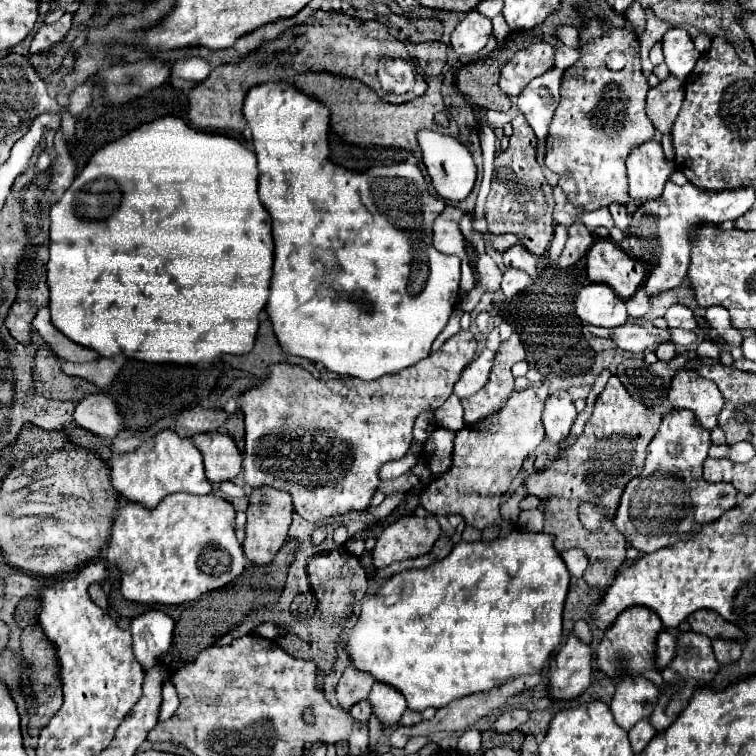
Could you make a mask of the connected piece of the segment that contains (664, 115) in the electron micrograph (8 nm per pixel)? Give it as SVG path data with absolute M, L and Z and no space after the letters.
M673 76L649 90L647 116L661 134L667 134L671 130L671 126L681 110L683 98L685 98L683 82L673 78Z

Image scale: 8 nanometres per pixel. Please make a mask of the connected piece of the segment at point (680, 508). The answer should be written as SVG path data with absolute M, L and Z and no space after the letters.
M669 410L663 414L661 428L647 448L643 472L625 486L613 516L609 516L609 510L603 506L581 504L581 524L593 534L601 532L603 524L613 524L639 552L655 552L663 546L687 540L687 536L693 536L703 524L717 520L725 510L737 504L737 490L731 486L729 492L701 492L703 462L711 444L711 432L695 422L695 414L689 410Z

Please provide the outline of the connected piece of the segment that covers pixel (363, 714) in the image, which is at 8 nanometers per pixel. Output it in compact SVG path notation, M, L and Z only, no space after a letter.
M365 700L365 702L357 702L357 706L351 706L349 714L359 720L359 722L367 722L369 720L369 714L371 714L371 704Z

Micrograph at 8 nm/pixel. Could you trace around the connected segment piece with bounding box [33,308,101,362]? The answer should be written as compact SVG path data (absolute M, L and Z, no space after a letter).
M43 308L37 312L35 320L33 320L33 328L43 336L43 340L51 346L51 350L61 358L61 360L67 360L67 362L95 362L99 360L101 356L95 354L95 350L91 352L89 348L85 346L79 346L75 342L71 342L65 334L61 334L53 324L51 324L51 318L49 318L49 310Z

